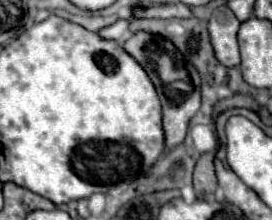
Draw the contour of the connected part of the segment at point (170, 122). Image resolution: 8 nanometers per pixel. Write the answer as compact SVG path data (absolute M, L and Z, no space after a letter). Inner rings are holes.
M145 31L135 33L129 41L123 43L123 49L135 57L135 61L145 69L145 73L149 75L149 79L153 81L157 95L161 99L163 105L163 133L165 133L165 147L175 149L177 145L183 143L185 133L187 133L187 123L189 119L197 113L199 105L201 105L201 97L199 97L199 73L195 71L195 67L183 59L183 55L175 49L175 45L159 35L151 35Z

